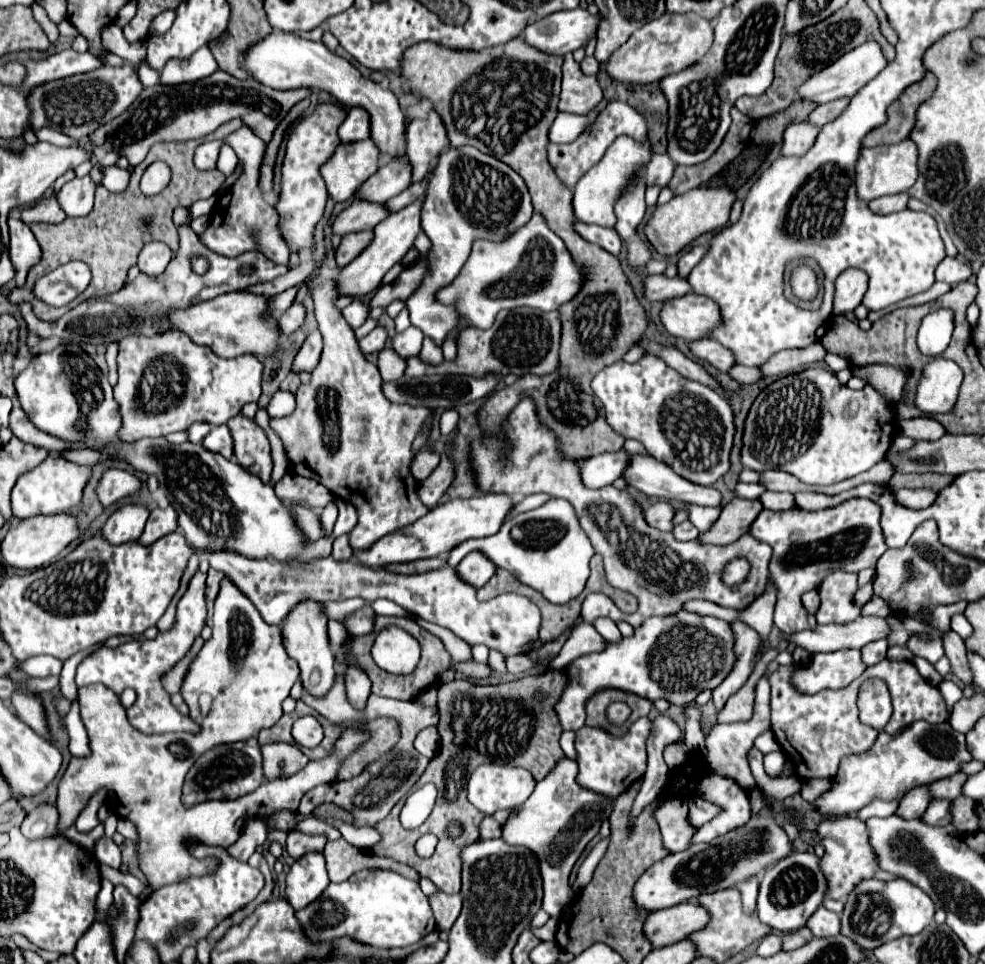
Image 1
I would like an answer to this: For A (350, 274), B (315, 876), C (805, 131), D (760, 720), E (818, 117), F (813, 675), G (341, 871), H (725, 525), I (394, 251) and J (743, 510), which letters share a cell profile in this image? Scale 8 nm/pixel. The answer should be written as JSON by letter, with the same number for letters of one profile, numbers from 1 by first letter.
{"A":1,"B":2,"C":3,"D":4,"E":5,"F":6,"G":7,"H":8,"I":1,"J":8}

